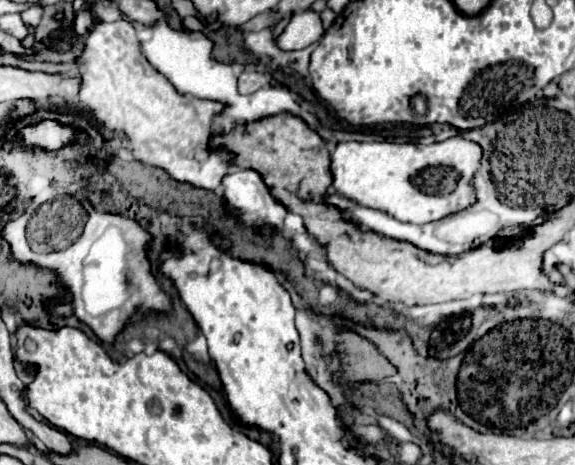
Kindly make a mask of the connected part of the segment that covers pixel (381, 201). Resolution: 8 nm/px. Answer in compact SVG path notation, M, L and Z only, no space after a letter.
M449 138L429 146L387 139L339 142L331 154L333 188L361 206L385 210L397 220L425 224L473 204L469 186L479 168L481 148L465 138Z

